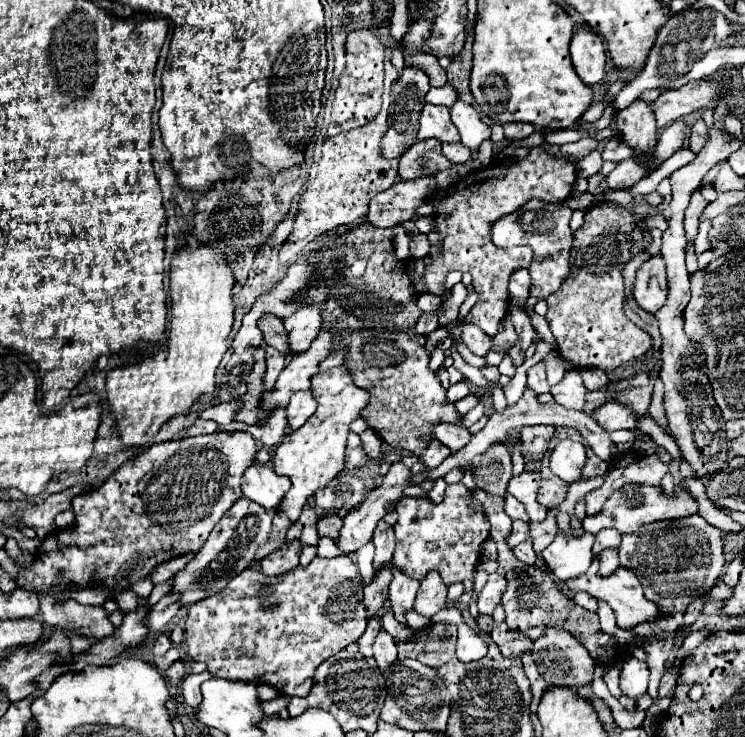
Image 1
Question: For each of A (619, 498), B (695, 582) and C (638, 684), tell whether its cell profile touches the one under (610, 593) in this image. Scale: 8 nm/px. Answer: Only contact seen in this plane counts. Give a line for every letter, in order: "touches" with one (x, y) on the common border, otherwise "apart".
A: apart
B: touches (643, 589)
C: apart

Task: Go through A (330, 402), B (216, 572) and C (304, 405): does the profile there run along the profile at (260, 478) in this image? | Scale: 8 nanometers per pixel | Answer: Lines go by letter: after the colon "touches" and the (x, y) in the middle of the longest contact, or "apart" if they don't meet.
A: touches (283, 475)
B: touches (257, 503)
C: apart

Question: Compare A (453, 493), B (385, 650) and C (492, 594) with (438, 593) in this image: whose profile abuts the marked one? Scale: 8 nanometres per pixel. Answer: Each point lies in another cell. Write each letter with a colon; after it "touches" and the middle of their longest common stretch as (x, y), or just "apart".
A: touches (438, 574)
B: apart
C: apart

